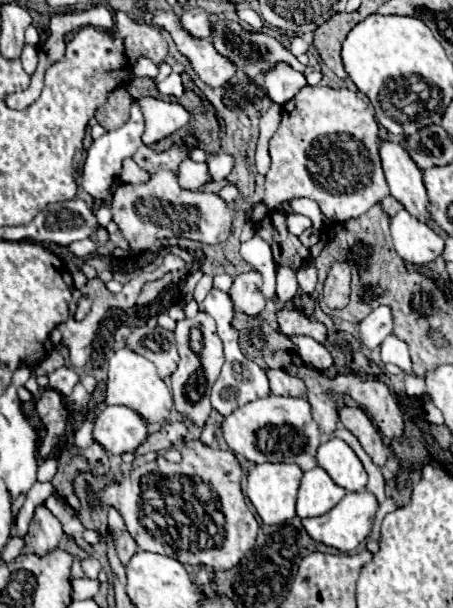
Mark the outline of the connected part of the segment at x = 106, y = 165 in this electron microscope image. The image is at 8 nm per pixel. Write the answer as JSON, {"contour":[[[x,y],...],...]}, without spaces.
{"contour":[[[132,101],[130,119],[122,127],[118,127],[114,131],[106,131],[102,137],[94,139],[94,143],[90,145],[90,149],[86,153],[86,161],[84,161],[84,191],[88,191],[94,199],[110,197],[110,187],[112,187],[114,177],[118,177],[118,173],[122,169],[122,159],[132,157],[136,153],[136,149],[142,145],[142,129],[144,129],[142,109],[140,109],[138,101]]]}

